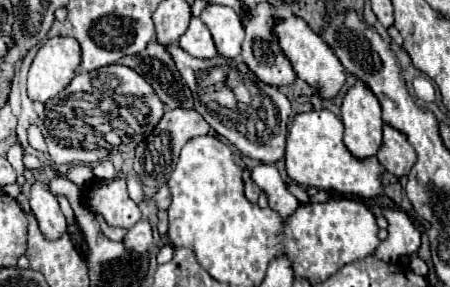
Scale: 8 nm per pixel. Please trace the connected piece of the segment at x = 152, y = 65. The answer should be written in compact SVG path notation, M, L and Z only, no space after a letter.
M152 40L142 52L122 58L120 64L126 64L138 74L142 74L154 86L156 94L168 108L194 106L190 88L186 86L186 82L182 82L174 60L170 58L170 54L166 54L166 48L156 40Z

